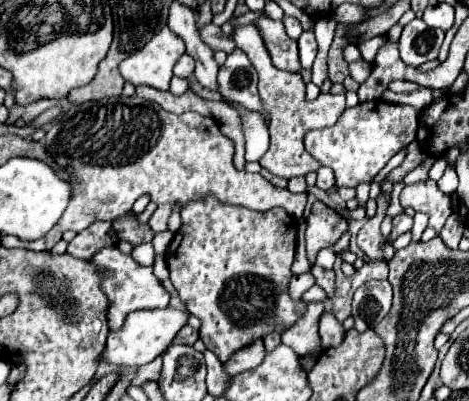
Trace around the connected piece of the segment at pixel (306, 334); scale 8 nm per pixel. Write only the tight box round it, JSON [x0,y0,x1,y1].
[281,302,325,356]

